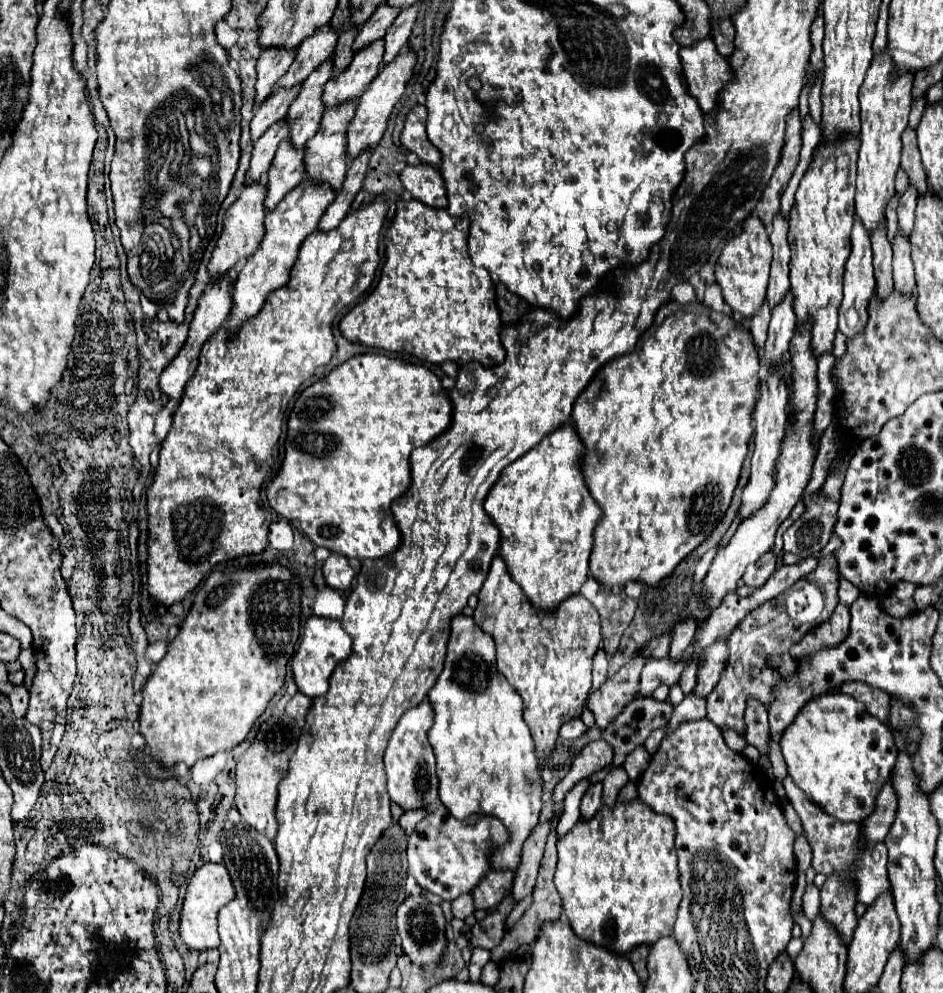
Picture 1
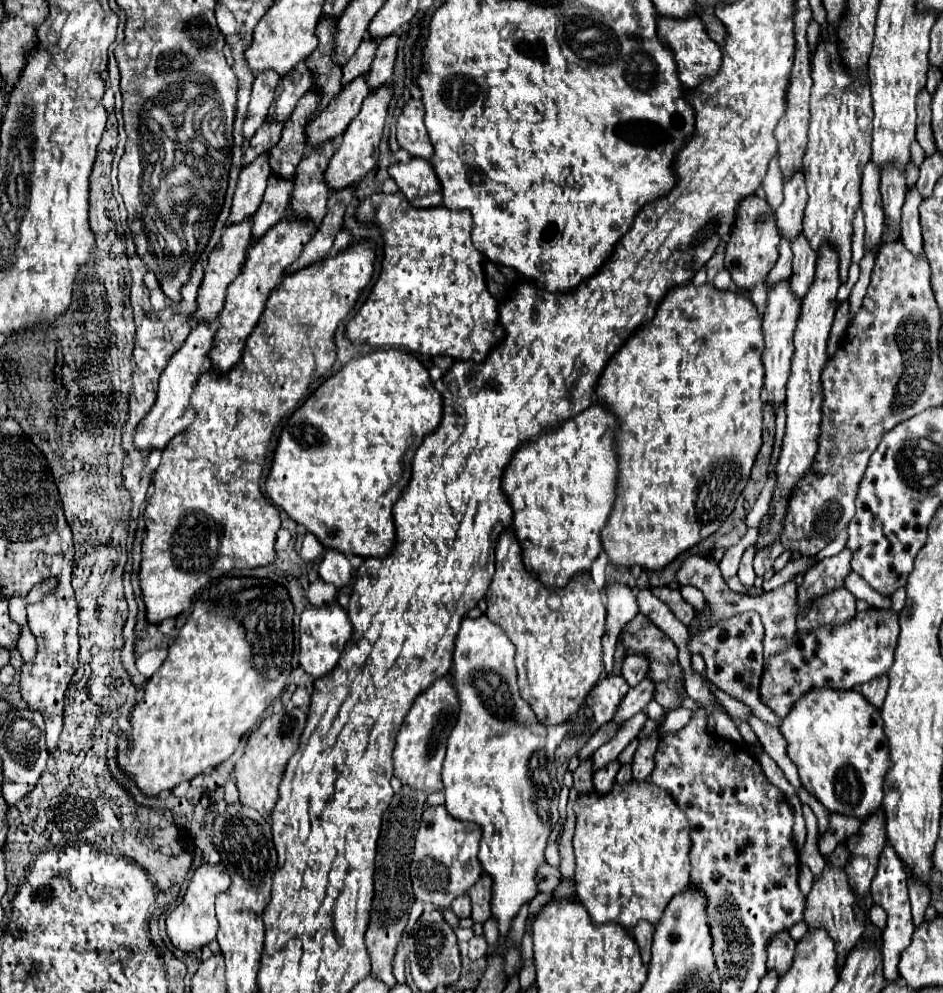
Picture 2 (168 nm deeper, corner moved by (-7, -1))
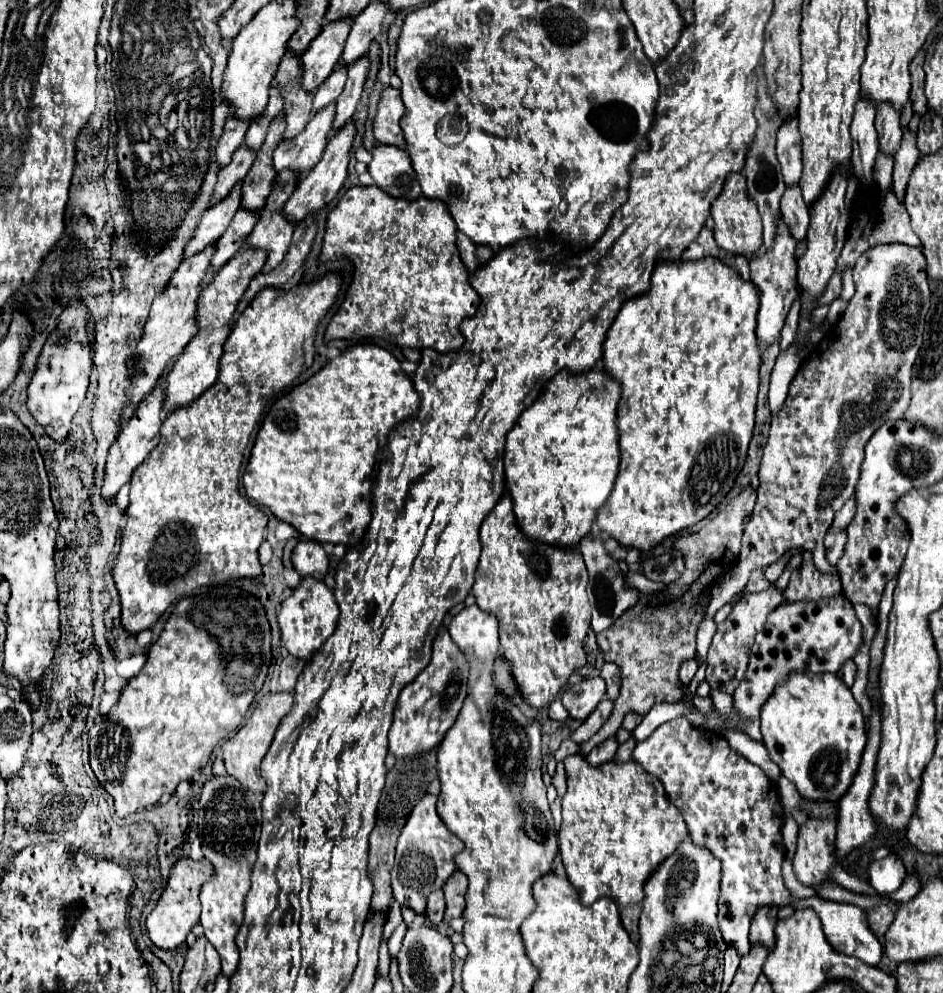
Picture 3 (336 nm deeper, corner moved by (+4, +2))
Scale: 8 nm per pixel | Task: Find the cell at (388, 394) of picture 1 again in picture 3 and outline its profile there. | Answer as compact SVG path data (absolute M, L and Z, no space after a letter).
M367 342L355 344L273 402L253 444L243 488L251 500L267 506L279 520L291 524L309 540L357 546L371 520L371 480L375 480L377 452L383 450L389 432L417 410L419 396L395 356Z

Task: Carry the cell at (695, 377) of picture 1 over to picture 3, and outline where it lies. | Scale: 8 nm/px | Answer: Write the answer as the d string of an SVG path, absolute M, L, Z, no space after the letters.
M701 258L695 262L687 260L661 260L653 274L651 274L651 288L645 294L629 298L625 302L611 324L605 344L603 344L603 368L621 382L623 394L619 400L617 408L617 434L619 434L619 452L621 452L621 462L619 462L619 474L613 486L611 496L607 502L599 508L597 514L597 524L599 528L615 538L621 546L633 546L641 552L651 550L659 542L663 542L667 536L689 528L703 520L733 488L737 474L743 468L743 462L747 458L747 446L753 434L755 426L755 404L757 404L757 390L759 390L759 368L761 368L761 350L757 344L755 336L755 326L757 326L757 310L759 310L759 288L753 282L743 280L729 264L721 262L719 258Z

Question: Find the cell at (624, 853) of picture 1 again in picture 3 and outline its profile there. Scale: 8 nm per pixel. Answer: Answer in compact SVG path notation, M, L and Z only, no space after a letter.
M581 754L569 756L567 764L567 794L563 796L563 824L559 828L559 850L567 870L567 878L579 892L583 906L609 896L621 908L639 904L643 900L643 884L649 874L665 860L665 856L677 850L677 842L685 838L687 826L673 802L667 798L665 788L657 776L643 770L641 764L629 760L619 764L615 760L601 766L591 766Z

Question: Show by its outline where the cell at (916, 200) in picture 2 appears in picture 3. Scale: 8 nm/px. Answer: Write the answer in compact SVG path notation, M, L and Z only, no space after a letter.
M903 128L903 140L899 150L895 152L895 170L893 170L893 188L899 200L905 198L905 186L913 166L919 162L919 148L917 148L917 134L909 128Z

